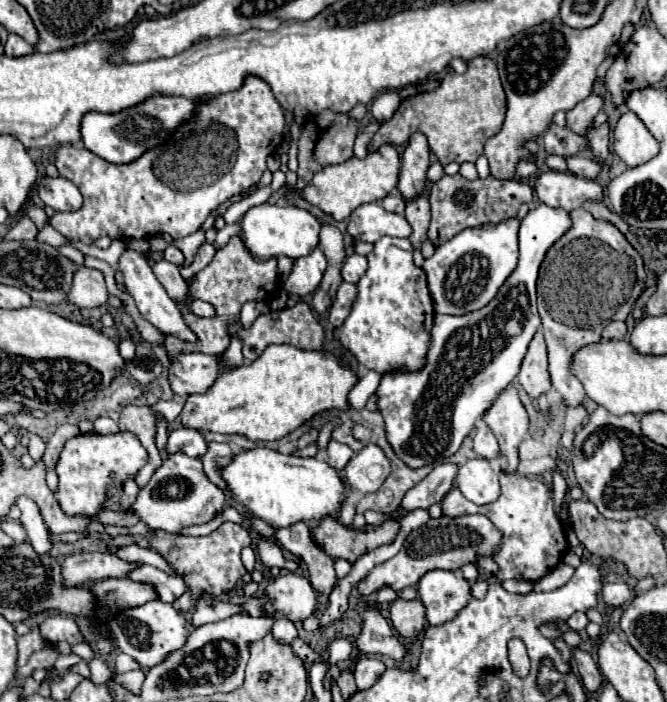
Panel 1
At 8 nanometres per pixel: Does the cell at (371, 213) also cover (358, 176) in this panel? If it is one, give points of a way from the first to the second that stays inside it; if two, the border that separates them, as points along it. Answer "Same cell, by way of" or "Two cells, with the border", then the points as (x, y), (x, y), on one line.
Two cells, with the border (348, 220), (349, 217), (352, 215), (352, 212), (354, 212), (356, 208), (362, 206), (362, 204), (380, 202)

